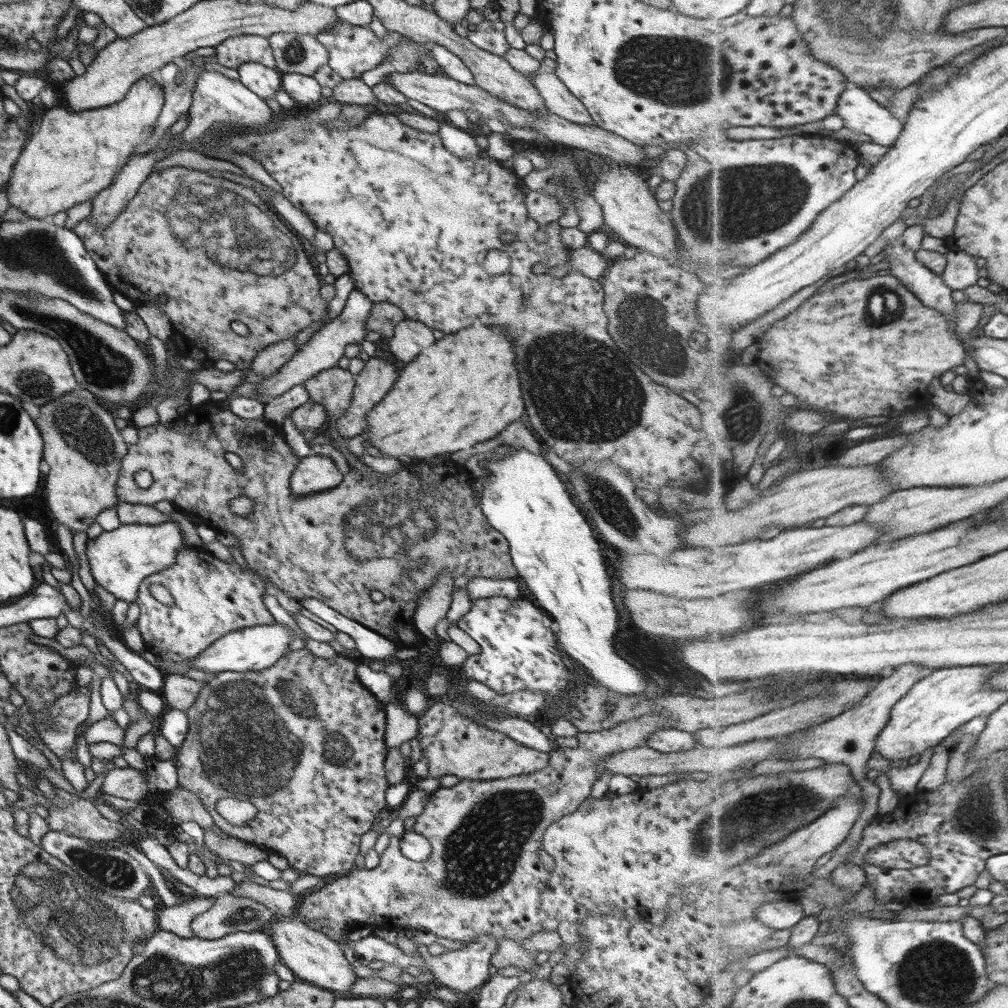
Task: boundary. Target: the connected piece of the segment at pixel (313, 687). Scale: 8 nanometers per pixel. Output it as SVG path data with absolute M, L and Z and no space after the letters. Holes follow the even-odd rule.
M306 647L299 650L288 651L287 654L278 660L271 668L256 672L224 672L214 676L212 681L205 684L198 694L198 700L187 710L188 722L190 724L186 739L176 749L176 765L178 768L178 781L180 788L196 794L214 822L222 831L230 837L236 837L252 844L264 847L268 852L284 855L290 867L293 867L303 874L308 873L314 876L328 876L338 872L349 872L355 865L360 854L360 836L372 829L374 822L378 821L378 814L382 809L387 810L386 791L389 782L386 776L385 760L389 751L385 743L386 716L385 706L370 693L356 677L357 665L345 656L338 654L332 659L324 659L315 656ZM303 701L312 704L312 712L316 716L300 716L301 708L298 706ZM323 744L328 744L328 762L324 757ZM222 798L242 798L243 801L250 801L257 808L257 815L242 826L233 825L216 810L216 803Z

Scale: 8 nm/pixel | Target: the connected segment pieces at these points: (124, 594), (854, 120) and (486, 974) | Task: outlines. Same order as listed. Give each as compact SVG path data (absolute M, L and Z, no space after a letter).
M177 522L157 525L121 524L116 530L104 531L96 539L88 539L87 554L92 576L98 585L111 592L117 600L134 602L139 584L151 574L162 572L176 562L176 555L186 546Z
M848 89L836 113L845 119L845 126L858 134L867 134L874 142L892 148L905 129L904 119L896 118L888 107L869 94L869 89Z
M480 936L478 940L465 944L464 948L448 951L442 955L433 956L424 950L422 956L425 958L429 970L432 970L439 986L447 986L455 992L472 992L478 990L491 977L490 963L492 955L499 947L498 940L492 936Z

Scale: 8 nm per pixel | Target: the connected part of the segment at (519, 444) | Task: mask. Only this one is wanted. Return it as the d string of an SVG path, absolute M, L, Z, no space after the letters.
M517 420L512 424L509 424L500 434L497 434L490 440L484 440L484 442L478 442L474 444L472 448L455 452L451 455L450 461L464 465L470 457L481 453L492 453L497 446L507 445L513 446L513 448L525 448L530 453L536 455L542 455L543 443L539 438L534 437L534 434L522 423Z

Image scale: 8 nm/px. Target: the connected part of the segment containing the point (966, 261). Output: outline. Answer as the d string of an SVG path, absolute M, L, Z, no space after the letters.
M951 250L947 257L949 265L943 277L954 290L965 291L966 287L978 284L980 266L976 262L976 256L965 251Z

